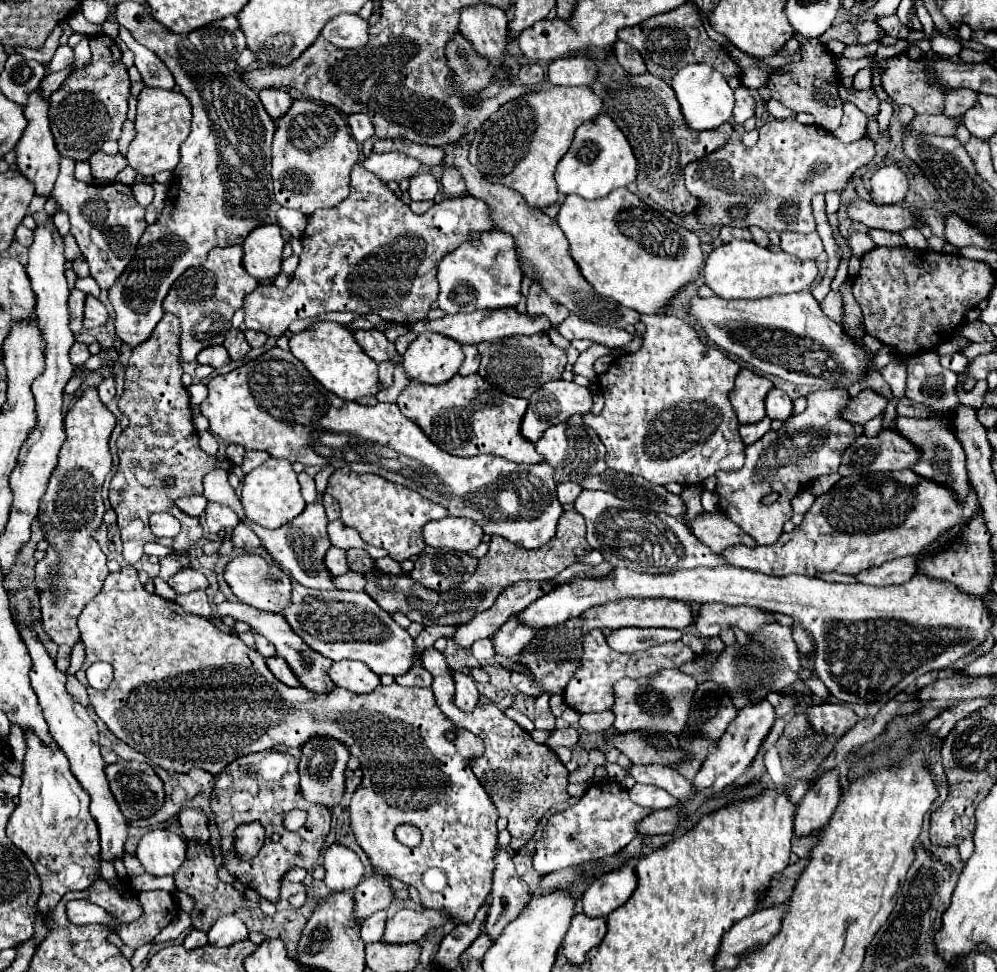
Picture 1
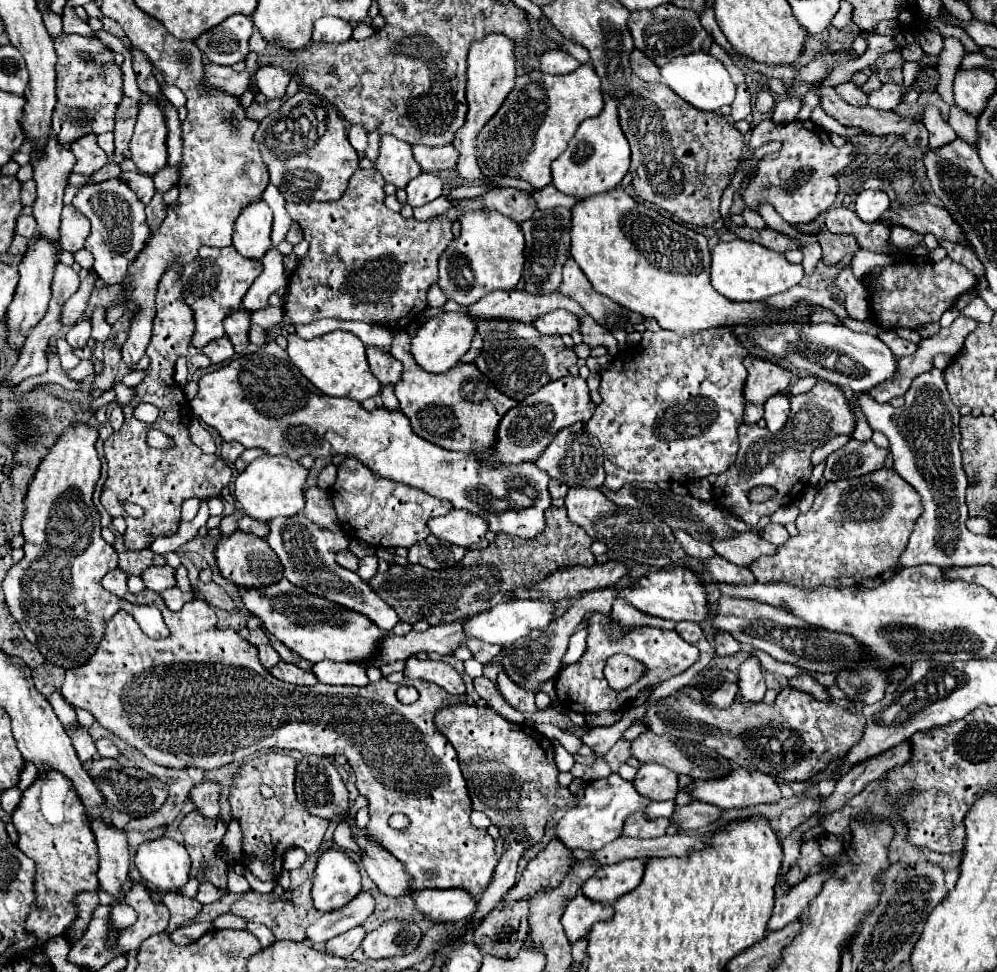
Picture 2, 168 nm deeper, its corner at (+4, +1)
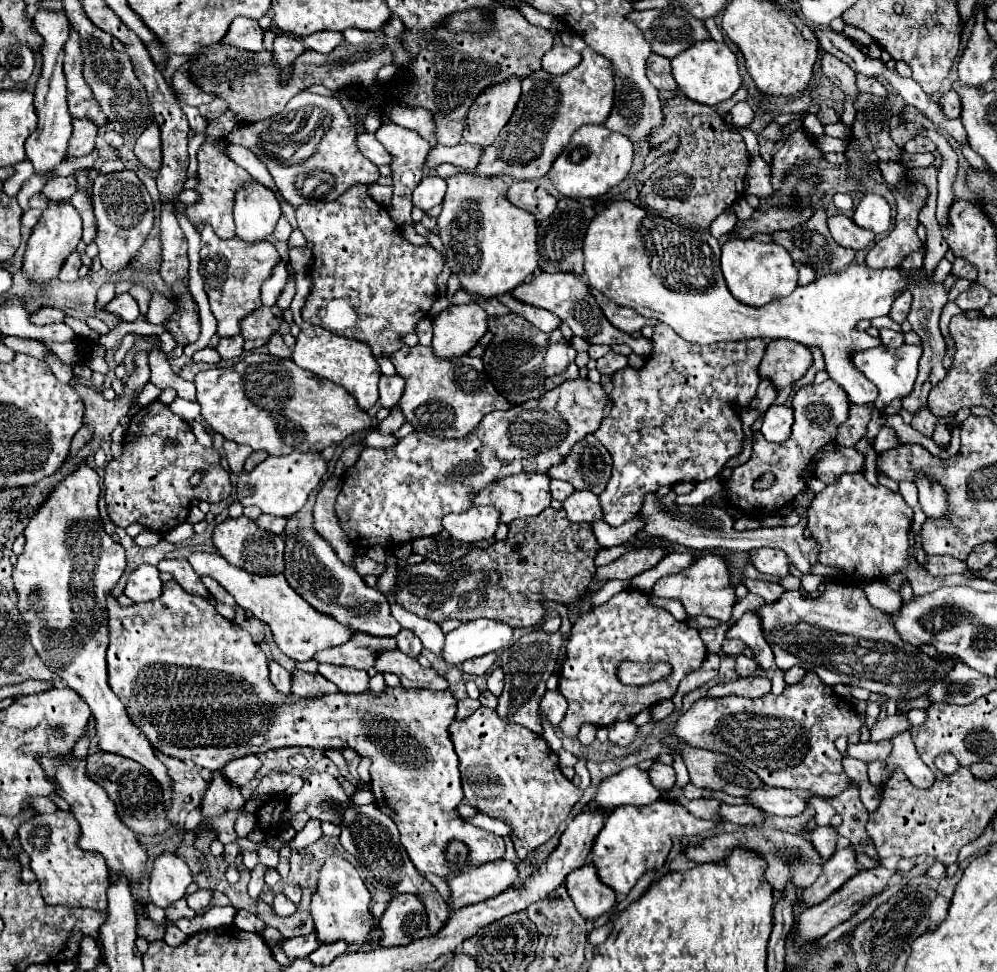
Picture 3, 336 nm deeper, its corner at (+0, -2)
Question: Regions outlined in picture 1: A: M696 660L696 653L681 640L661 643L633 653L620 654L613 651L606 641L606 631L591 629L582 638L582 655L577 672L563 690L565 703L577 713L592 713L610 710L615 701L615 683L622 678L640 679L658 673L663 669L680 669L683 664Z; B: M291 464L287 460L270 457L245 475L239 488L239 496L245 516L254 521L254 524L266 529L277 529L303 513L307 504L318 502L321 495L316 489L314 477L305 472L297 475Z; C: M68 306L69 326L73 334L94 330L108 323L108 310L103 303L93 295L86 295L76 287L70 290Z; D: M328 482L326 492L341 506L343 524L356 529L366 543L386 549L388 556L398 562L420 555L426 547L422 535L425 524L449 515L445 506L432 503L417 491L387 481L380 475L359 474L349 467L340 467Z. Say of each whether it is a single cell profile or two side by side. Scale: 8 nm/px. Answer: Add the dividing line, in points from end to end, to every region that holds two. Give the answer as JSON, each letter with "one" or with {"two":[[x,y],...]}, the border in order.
{"A":"one","B":{"two":[[298,475],[300,493],[307,503]]},"C":{"two":[[86,295],[83,301],[82,314],[82,327],[84,330]]},"D":"one"}

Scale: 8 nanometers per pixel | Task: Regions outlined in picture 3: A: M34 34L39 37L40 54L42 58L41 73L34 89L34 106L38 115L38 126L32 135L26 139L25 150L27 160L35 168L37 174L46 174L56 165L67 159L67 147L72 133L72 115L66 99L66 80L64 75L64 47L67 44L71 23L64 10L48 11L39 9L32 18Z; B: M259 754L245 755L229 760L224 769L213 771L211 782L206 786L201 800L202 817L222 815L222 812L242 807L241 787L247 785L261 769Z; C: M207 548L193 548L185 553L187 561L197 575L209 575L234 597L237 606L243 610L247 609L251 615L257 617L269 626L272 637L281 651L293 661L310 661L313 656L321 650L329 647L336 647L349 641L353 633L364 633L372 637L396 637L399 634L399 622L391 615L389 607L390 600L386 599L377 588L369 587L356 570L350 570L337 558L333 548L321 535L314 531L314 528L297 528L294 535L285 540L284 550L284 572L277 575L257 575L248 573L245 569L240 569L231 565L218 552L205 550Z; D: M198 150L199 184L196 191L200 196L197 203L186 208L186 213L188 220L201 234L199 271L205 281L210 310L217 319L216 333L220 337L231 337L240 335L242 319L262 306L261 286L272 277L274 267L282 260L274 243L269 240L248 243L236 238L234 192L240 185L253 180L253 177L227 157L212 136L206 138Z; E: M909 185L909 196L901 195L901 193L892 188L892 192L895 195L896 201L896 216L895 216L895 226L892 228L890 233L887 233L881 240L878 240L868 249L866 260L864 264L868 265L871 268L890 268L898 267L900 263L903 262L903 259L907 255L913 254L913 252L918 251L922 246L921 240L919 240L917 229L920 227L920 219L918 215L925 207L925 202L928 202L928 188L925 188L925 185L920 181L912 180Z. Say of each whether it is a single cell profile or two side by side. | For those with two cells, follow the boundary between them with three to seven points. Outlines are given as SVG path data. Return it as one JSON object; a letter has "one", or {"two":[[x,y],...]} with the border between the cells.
{"A":"one","B":{"two":[[223,769],[223,773],[240,787]]},"C":{"two":[[283,572],[282,574],[288,584],[315,610],[335,618],[353,632]]},"D":{"two":[[200,231],[207,223],[220,238],[235,238]]},"E":"one"}

